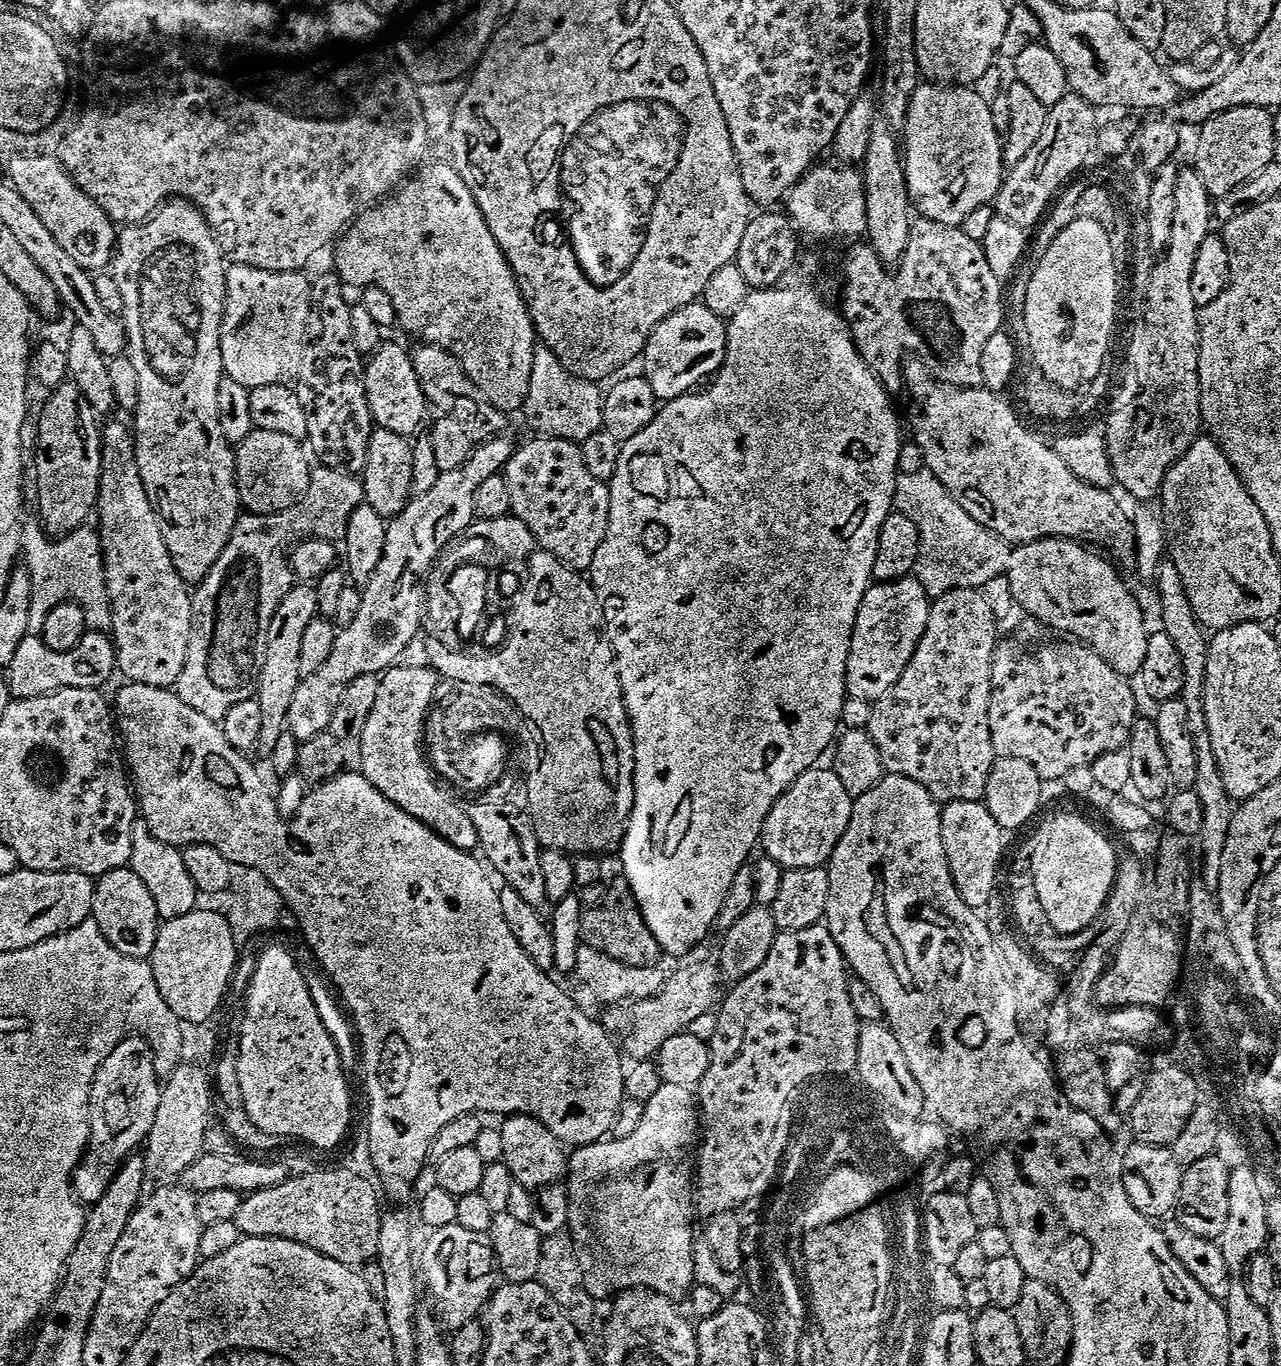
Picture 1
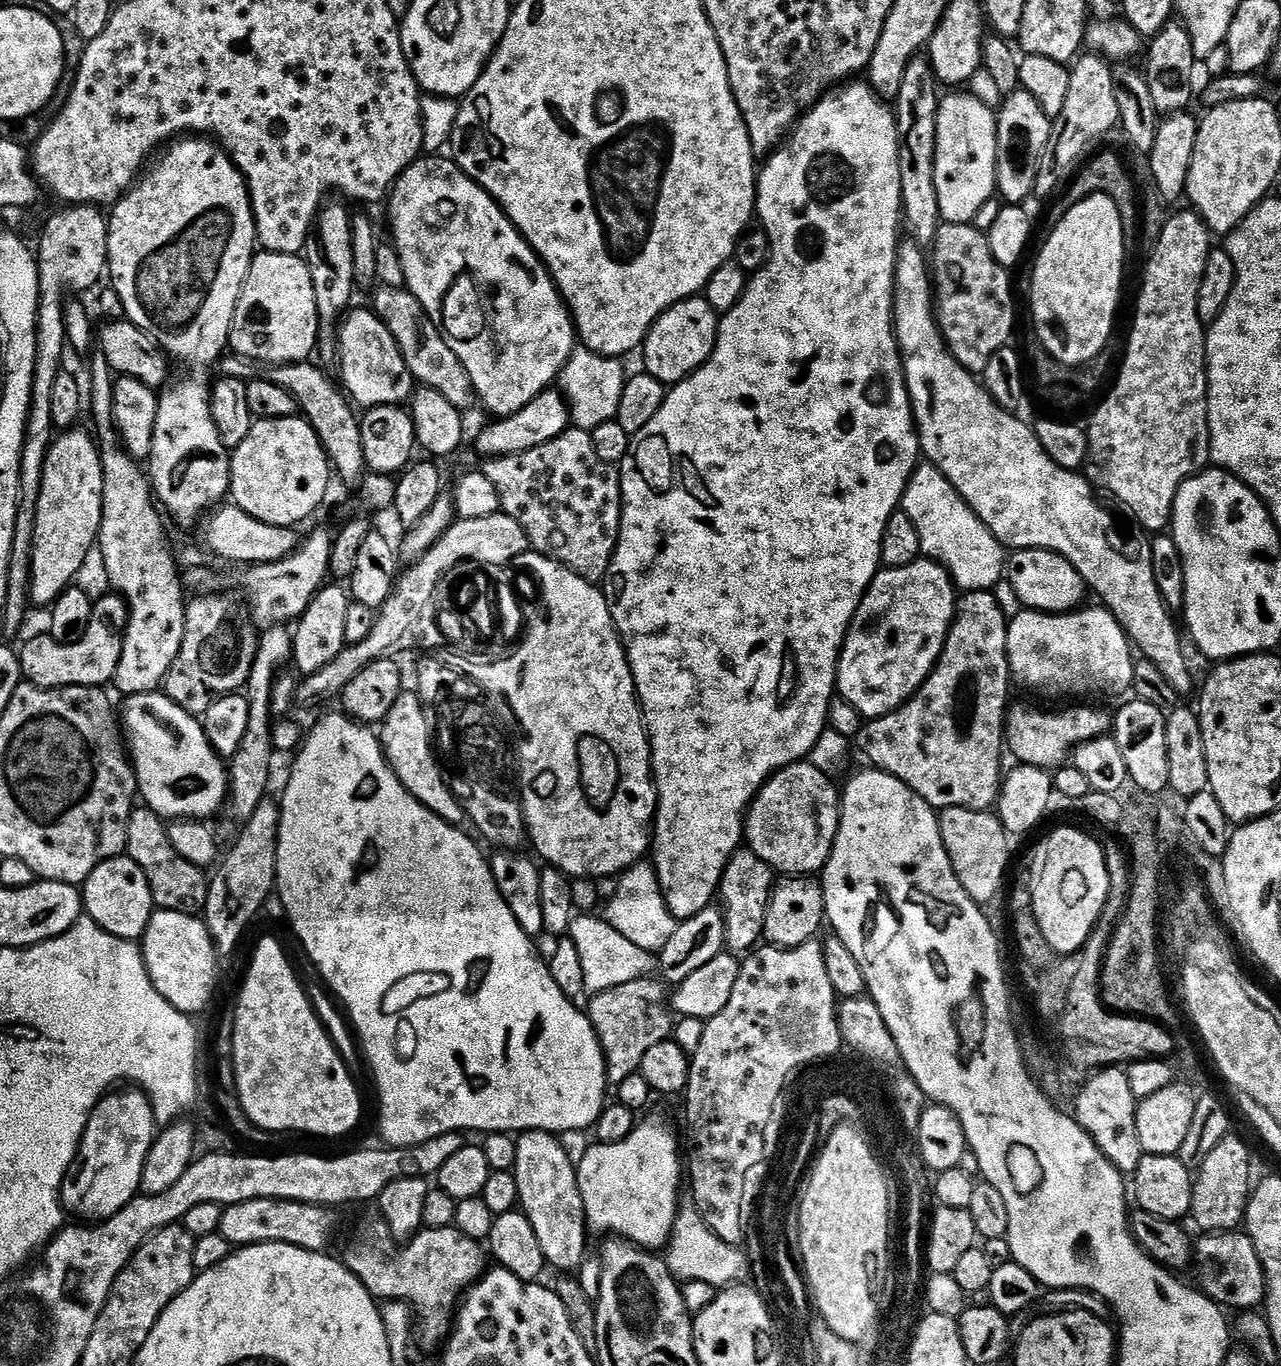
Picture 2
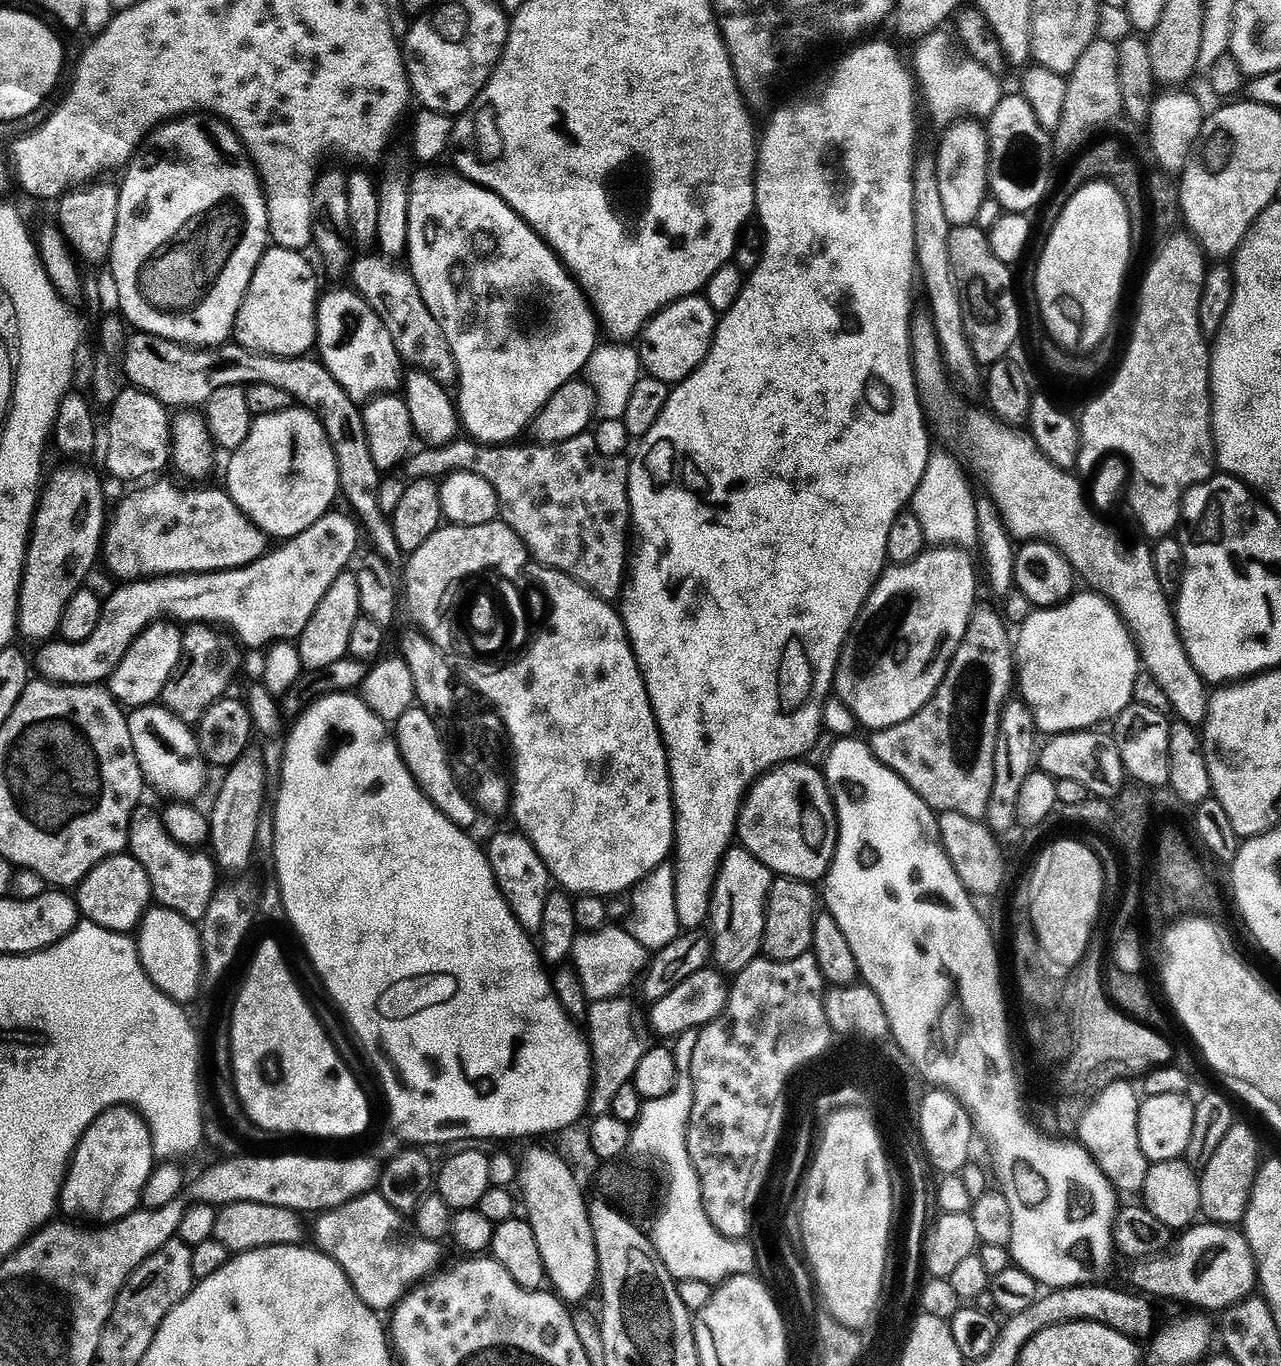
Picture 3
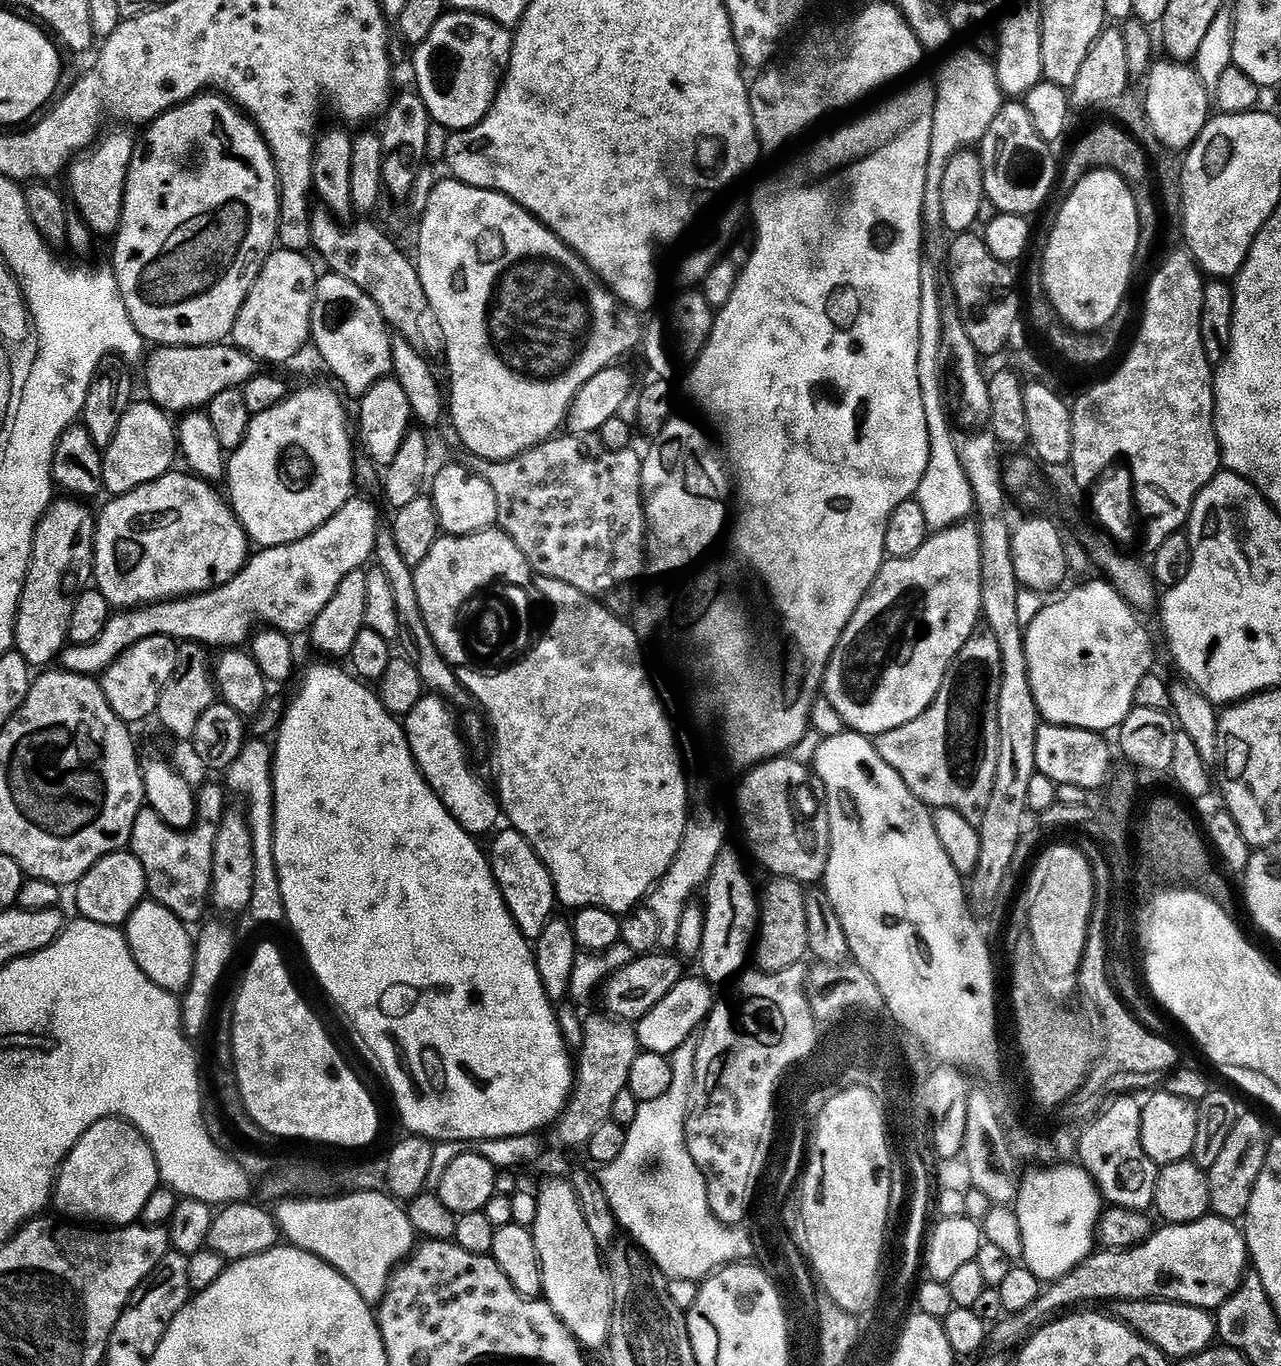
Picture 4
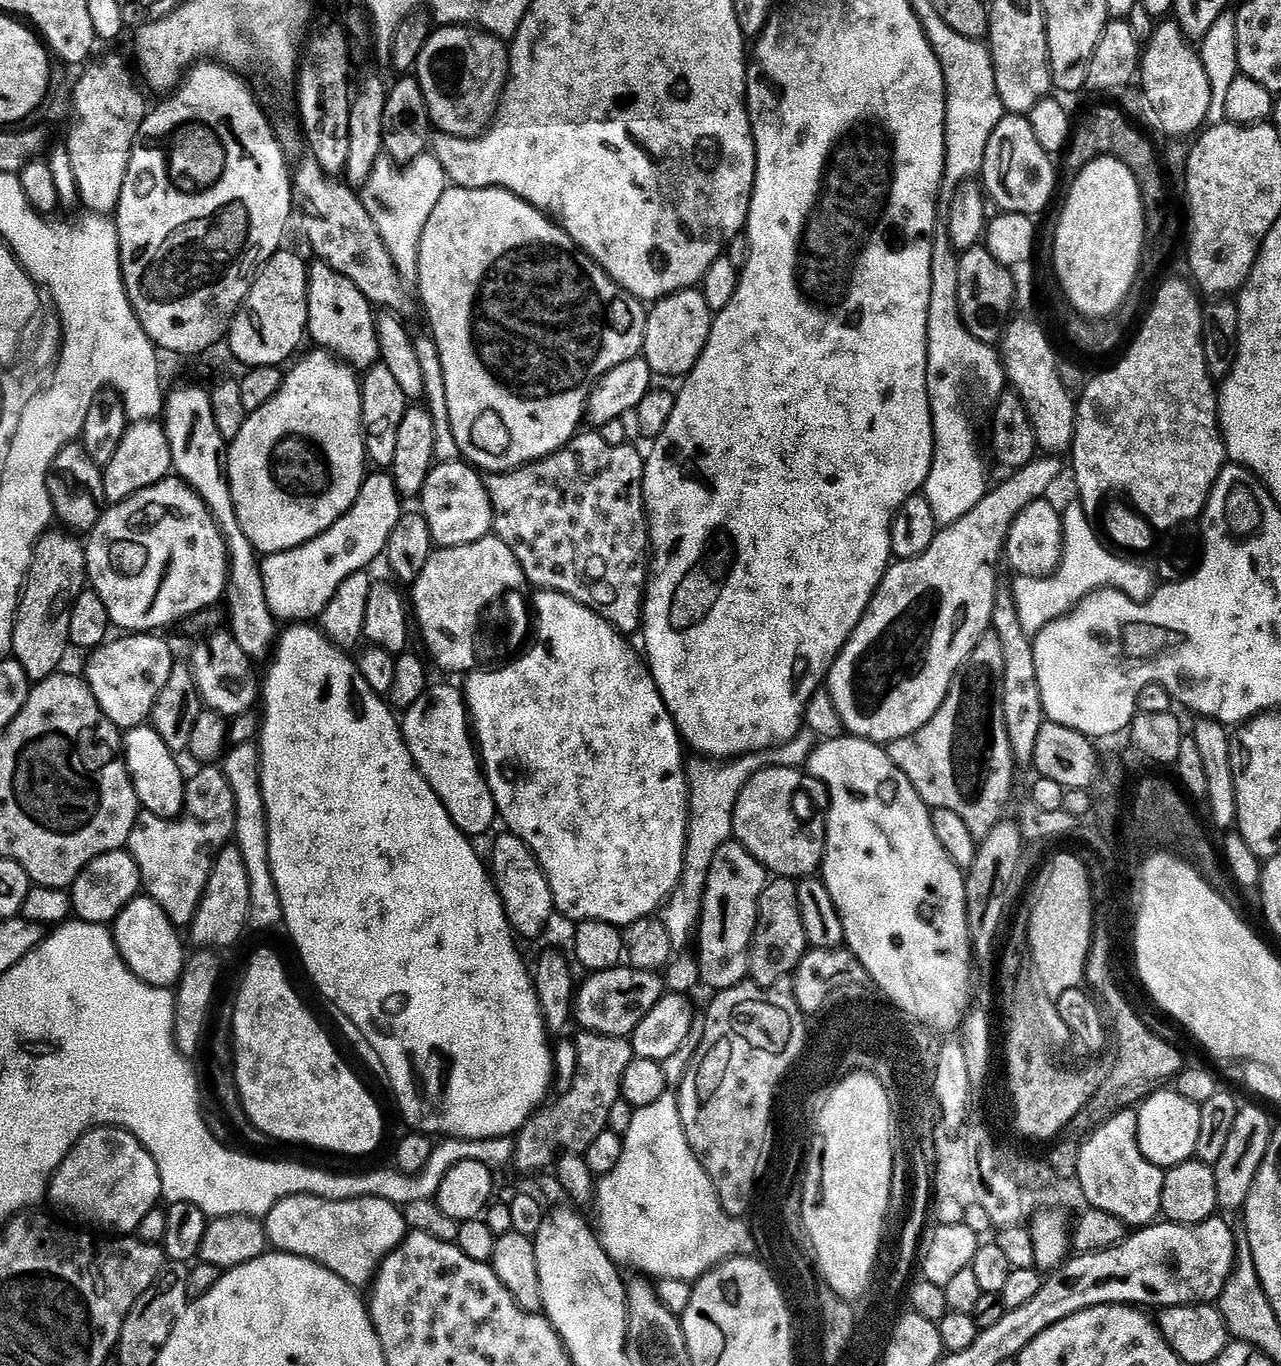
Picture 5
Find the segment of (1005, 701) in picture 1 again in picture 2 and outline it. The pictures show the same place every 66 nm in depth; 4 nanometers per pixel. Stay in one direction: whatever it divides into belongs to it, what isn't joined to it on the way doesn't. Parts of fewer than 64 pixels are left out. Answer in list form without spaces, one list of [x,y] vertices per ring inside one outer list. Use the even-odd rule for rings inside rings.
[[[1013,707],[1006,716],[1006,744],[1020,764],[1059,770],[1081,744],[1088,744],[1113,731],[1114,716],[1100,708],[1068,708],[1065,712],[1043,712],[1040,708]]]

